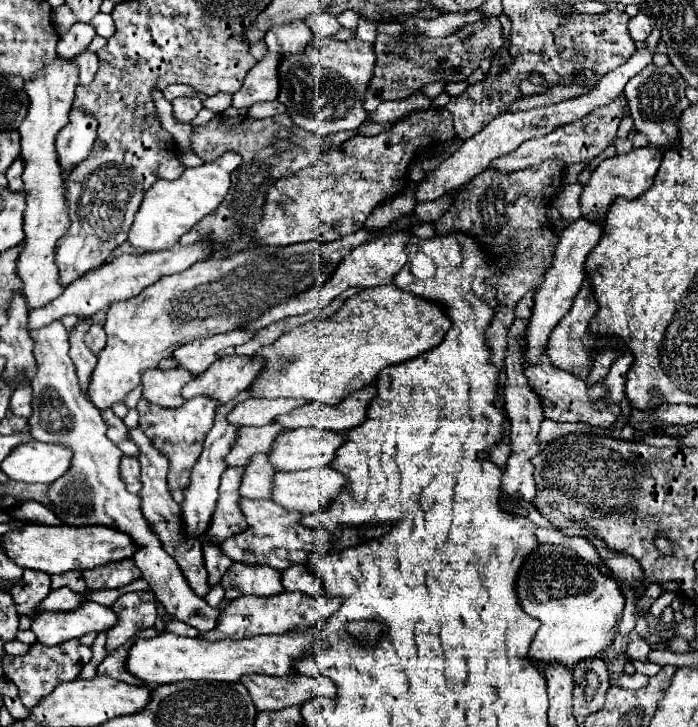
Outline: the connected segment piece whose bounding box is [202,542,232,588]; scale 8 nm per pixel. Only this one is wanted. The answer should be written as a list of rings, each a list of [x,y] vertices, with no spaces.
[[[204,542],[202,552],[204,552],[206,570],[208,570],[208,586],[214,588],[216,584],[220,584],[220,578],[222,578],[224,572],[230,568],[232,560],[228,560],[228,556],[224,556],[218,546],[208,544],[208,542]]]

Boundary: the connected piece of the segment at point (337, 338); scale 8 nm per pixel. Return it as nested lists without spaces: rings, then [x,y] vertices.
[[[378,286],[372,290],[364,290],[352,298],[348,298],[342,308],[324,320],[314,320],[310,324],[298,326],[292,332],[284,334],[270,346],[262,346],[254,358],[264,364],[260,374],[252,382],[252,398],[302,398],[302,400],[318,400],[324,404],[338,404],[344,396],[352,394],[358,388],[372,384],[378,372],[388,364],[400,364],[412,360],[430,348],[438,346],[444,334],[450,328],[450,318],[444,310],[418,298],[414,294],[396,290],[394,286]]]

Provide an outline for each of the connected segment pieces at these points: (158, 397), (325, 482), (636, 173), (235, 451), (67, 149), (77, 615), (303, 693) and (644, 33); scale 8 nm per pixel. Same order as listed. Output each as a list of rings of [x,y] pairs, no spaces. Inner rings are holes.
[[[148,370],[142,376],[142,398],[162,408],[178,408],[184,404],[180,390],[190,378],[186,370]]]
[[[324,466],[302,472],[276,472],[272,478],[272,502],[284,510],[316,514],[342,490],[344,476]]]
[[[652,146],[632,148],[628,154],[616,154],[612,158],[602,160],[598,164],[598,168],[594,170],[590,182],[586,184],[584,192],[582,192],[582,198],[580,198],[582,216],[586,216],[586,218],[604,218],[608,206],[618,196],[626,196],[628,200],[632,200],[632,198],[638,198],[640,194],[644,194],[652,186],[652,180],[656,176],[660,160],[662,160],[662,152],[658,148],[652,148]]]
[[[268,424],[268,426],[258,426],[258,428],[240,428],[236,436],[236,444],[232,446],[232,452],[226,456],[228,466],[244,466],[248,464],[250,456],[258,452],[268,452],[274,438],[284,432],[278,424]]]
[[[82,110],[70,112],[70,122],[56,136],[58,162],[64,172],[78,166],[90,154],[96,140],[96,128],[96,120],[90,114]]]
[[[84,602],[76,612],[36,612],[30,630],[44,646],[58,646],[88,632],[104,632],[116,624],[116,614],[96,602]]]
[[[248,674],[240,682],[248,688],[252,702],[258,710],[282,710],[288,706],[304,704],[316,696],[336,696],[336,686],[324,676],[290,674],[284,678]]]
[[[638,12],[634,18],[630,18],[628,30],[630,30],[630,36],[634,42],[642,42],[648,38],[648,34],[652,30],[652,20],[644,12]]]

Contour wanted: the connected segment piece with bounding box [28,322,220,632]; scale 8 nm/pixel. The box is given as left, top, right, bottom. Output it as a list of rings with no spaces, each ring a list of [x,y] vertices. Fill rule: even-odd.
[[[52,322],[50,326],[32,330],[30,336],[34,340],[34,356],[38,364],[38,372],[30,382],[34,390],[32,416],[28,418],[30,434],[34,440],[56,442],[72,448],[72,468],[68,468],[68,472],[60,476],[60,480],[54,480],[46,490],[52,512],[62,520],[62,524],[68,526],[102,524],[128,534],[136,544],[132,558],[140,568],[142,578],[152,586],[152,592],[164,604],[166,612],[176,616],[176,620],[194,626],[198,632],[212,630],[220,612],[210,608],[204,598],[190,590],[176,560],[166,554],[156,532],[152,532],[152,526],[144,520],[140,496],[130,494],[118,474],[122,452],[108,440],[108,426],[104,424],[100,410],[82,394],[76,366],[68,356],[68,330],[62,322]]]

